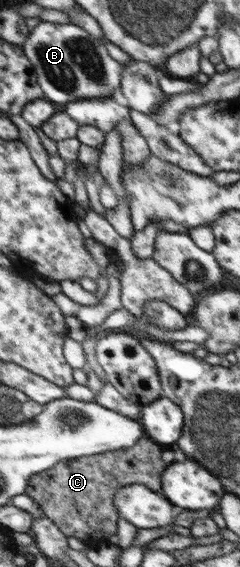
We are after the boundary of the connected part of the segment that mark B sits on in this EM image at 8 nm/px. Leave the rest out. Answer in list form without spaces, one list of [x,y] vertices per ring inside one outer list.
[[[38,20],[22,48],[35,68],[45,98],[50,102],[66,104],[79,98],[105,98],[121,88],[123,64],[109,55],[103,37],[93,37],[74,22],[60,24]]]

